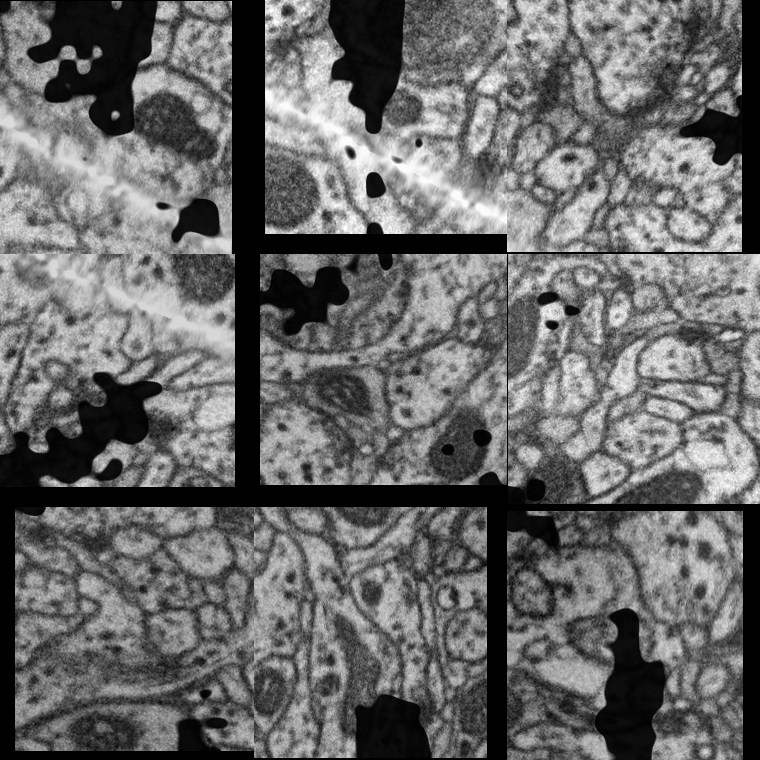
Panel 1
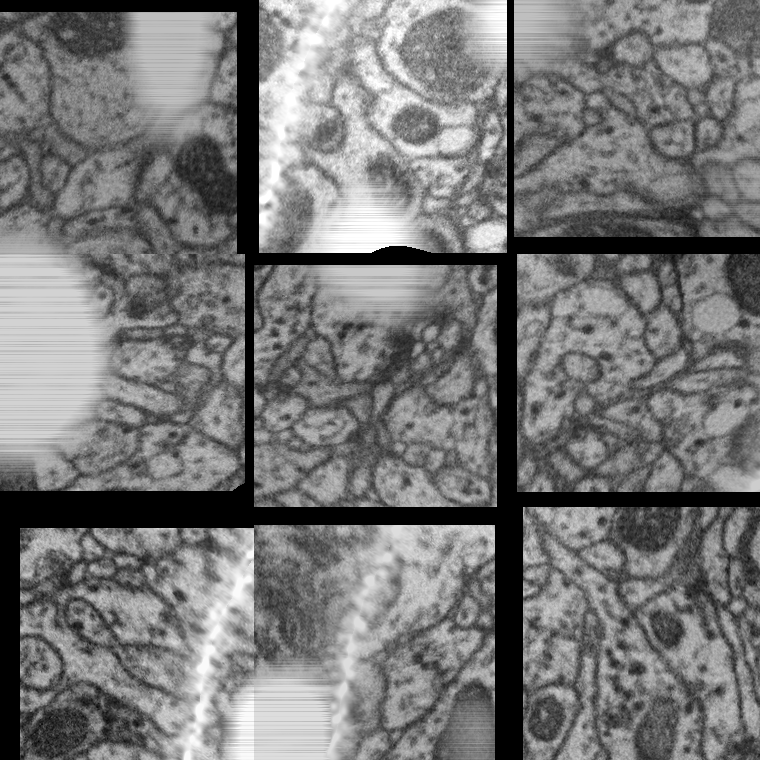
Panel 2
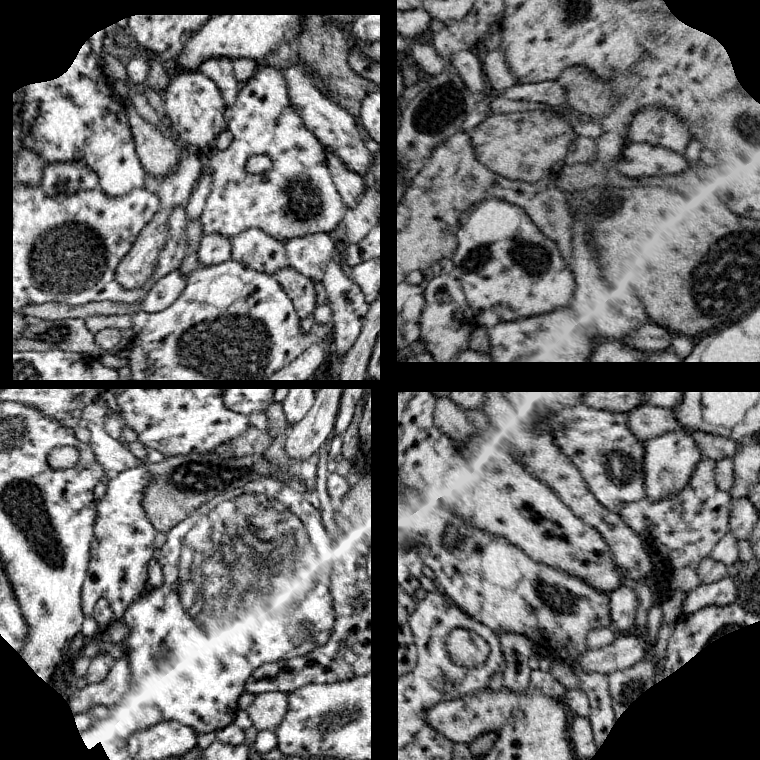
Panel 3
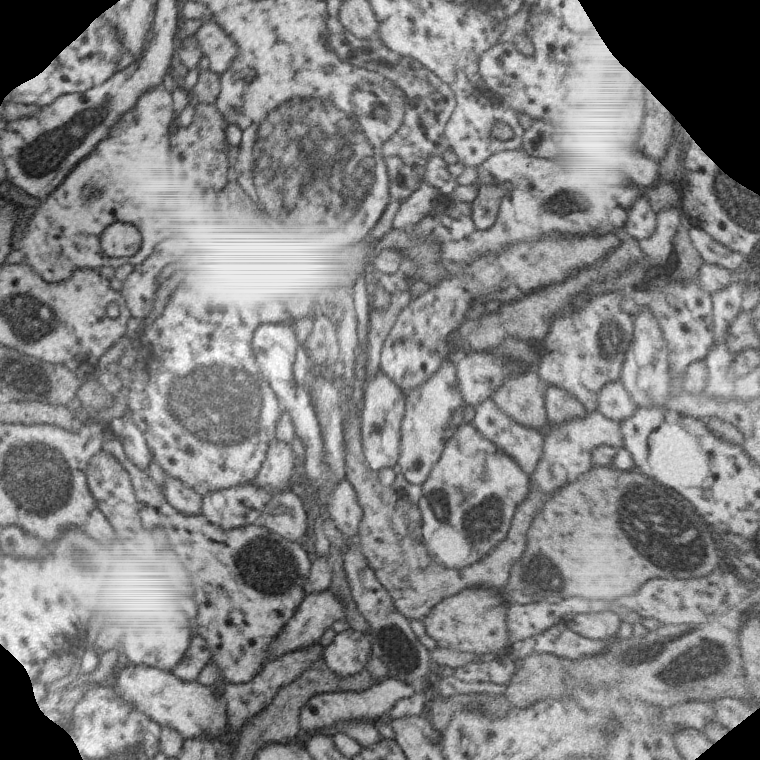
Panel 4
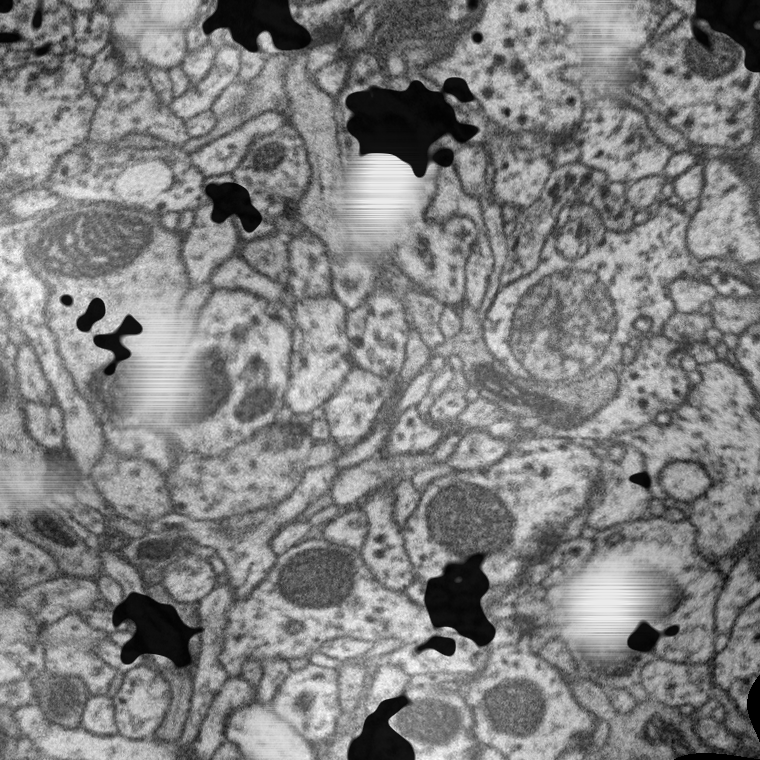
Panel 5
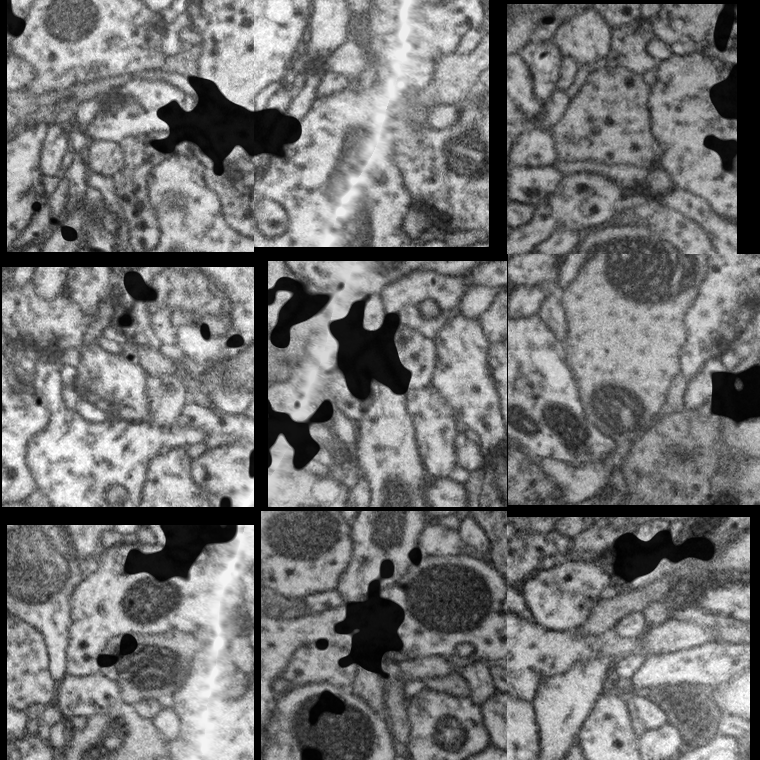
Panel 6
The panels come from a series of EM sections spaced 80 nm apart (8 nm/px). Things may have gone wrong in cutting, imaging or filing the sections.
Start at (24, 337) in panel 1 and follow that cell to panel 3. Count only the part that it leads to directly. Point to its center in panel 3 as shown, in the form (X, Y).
(349, 185)

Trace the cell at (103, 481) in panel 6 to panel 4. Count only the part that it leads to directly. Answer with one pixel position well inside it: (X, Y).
(119, 182)

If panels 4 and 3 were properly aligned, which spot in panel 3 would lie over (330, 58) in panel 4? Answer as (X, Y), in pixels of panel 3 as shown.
(254, 661)

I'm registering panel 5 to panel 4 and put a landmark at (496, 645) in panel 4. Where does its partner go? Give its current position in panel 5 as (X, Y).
(85, 482)

